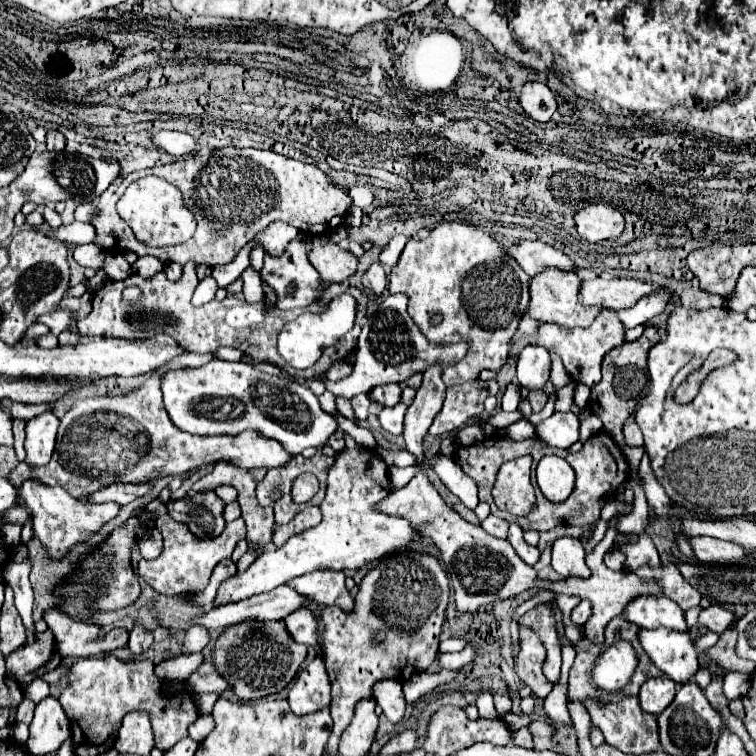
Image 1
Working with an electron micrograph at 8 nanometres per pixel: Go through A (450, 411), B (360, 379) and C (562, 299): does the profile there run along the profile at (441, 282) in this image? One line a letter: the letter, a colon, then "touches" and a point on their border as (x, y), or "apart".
A: touches (462, 383)
B: touches (425, 336)
C: touches (528, 294)

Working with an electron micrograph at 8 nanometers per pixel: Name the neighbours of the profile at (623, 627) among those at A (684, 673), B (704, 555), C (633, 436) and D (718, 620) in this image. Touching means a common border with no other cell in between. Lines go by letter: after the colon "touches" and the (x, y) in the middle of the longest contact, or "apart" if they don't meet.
A: touches (637, 636)
B: apart
C: apart
D: apart

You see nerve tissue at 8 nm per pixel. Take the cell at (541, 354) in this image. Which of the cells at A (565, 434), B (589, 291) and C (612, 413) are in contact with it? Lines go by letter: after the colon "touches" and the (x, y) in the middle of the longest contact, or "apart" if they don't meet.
A: apart
B: apart
C: apart

